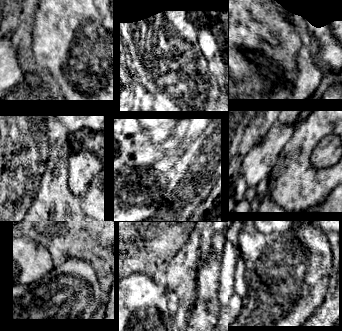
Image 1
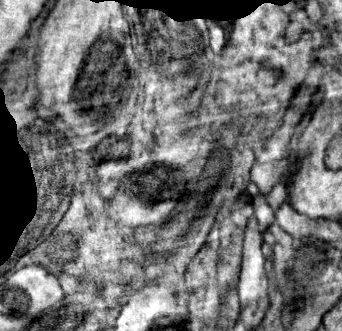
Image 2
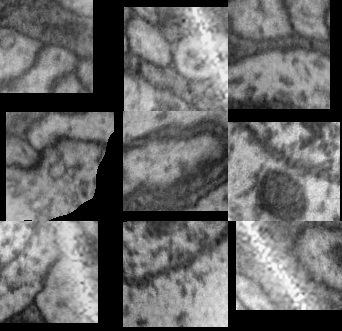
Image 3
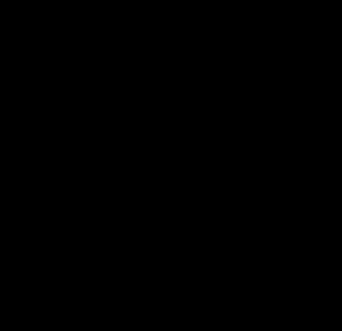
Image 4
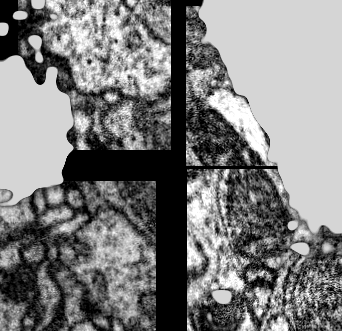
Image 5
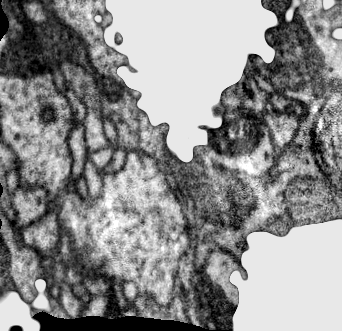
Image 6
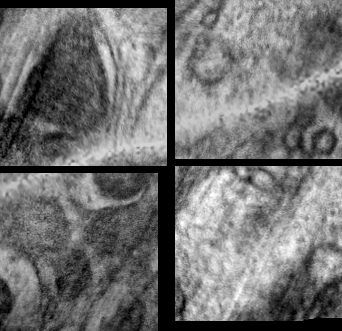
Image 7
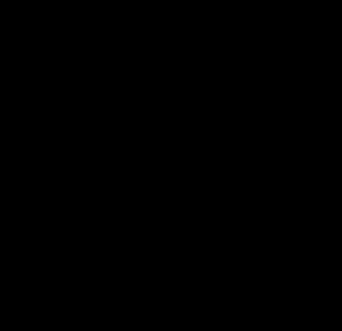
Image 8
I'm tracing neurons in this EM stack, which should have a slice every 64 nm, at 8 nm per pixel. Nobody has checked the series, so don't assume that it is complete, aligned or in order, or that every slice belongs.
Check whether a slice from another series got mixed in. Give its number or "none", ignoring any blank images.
3

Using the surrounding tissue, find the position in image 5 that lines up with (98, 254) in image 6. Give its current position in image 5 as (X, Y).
(80, 301)

